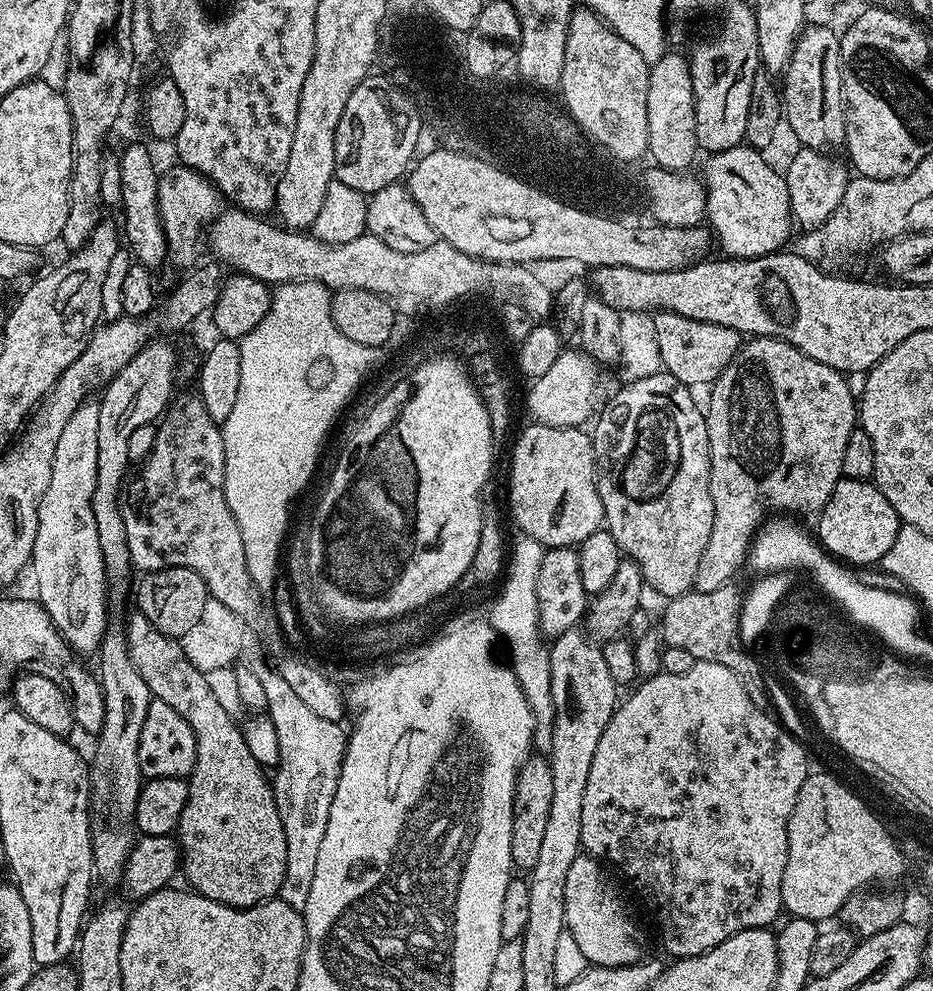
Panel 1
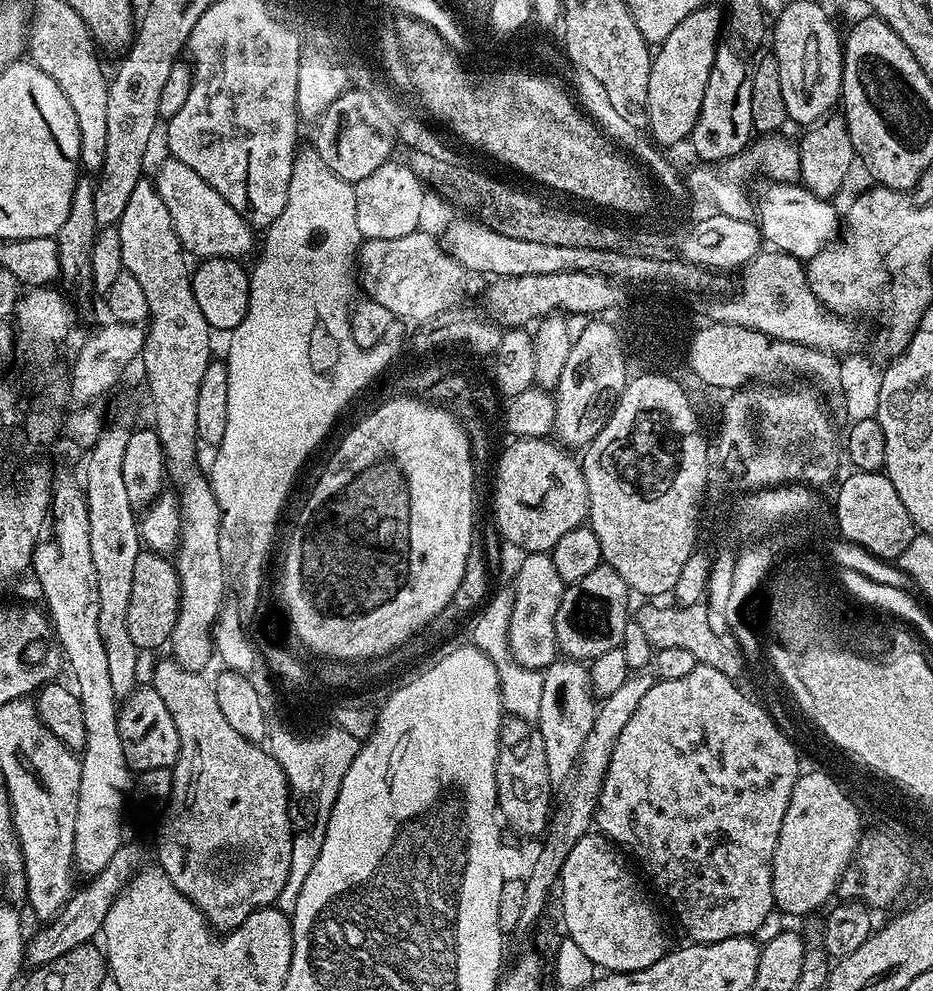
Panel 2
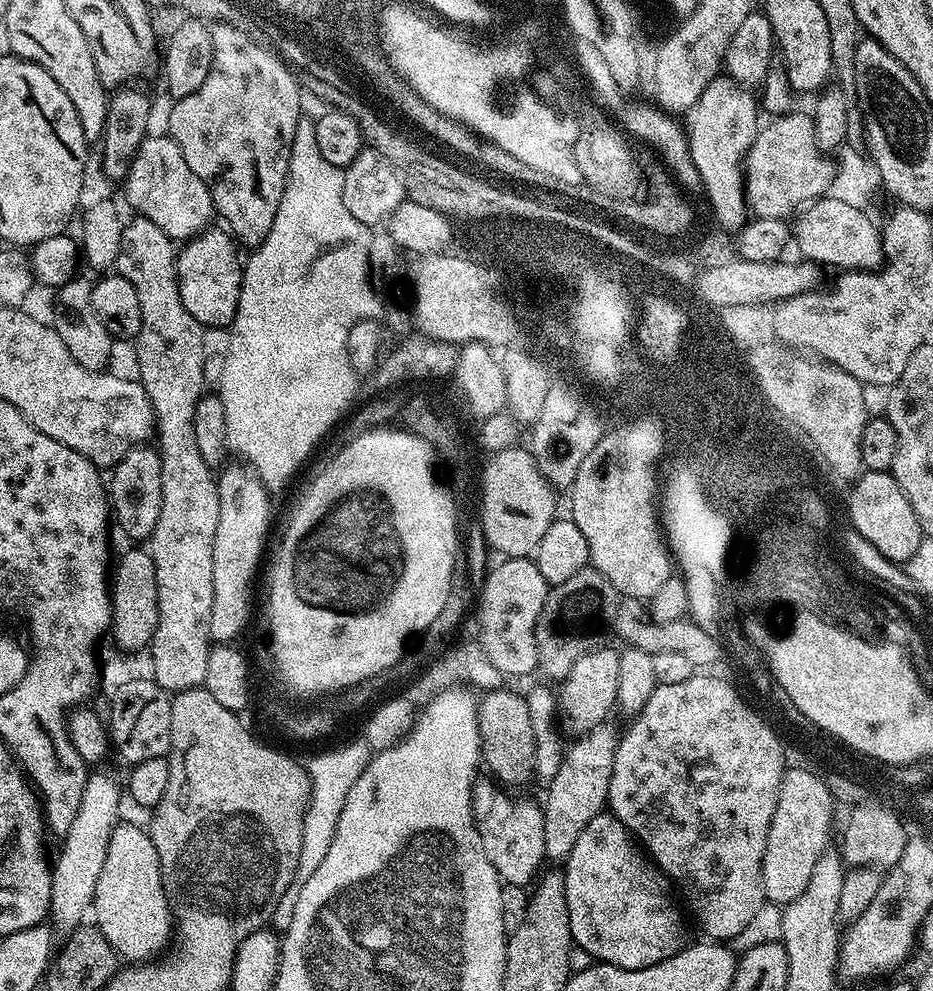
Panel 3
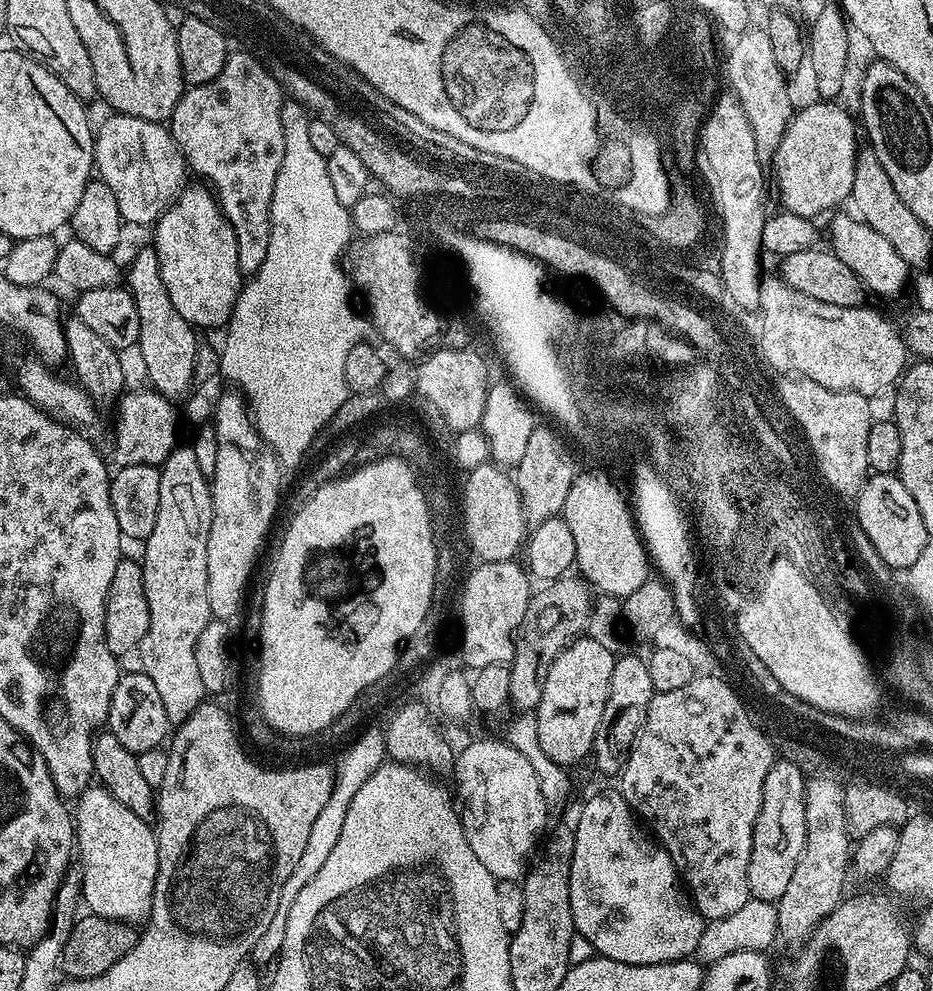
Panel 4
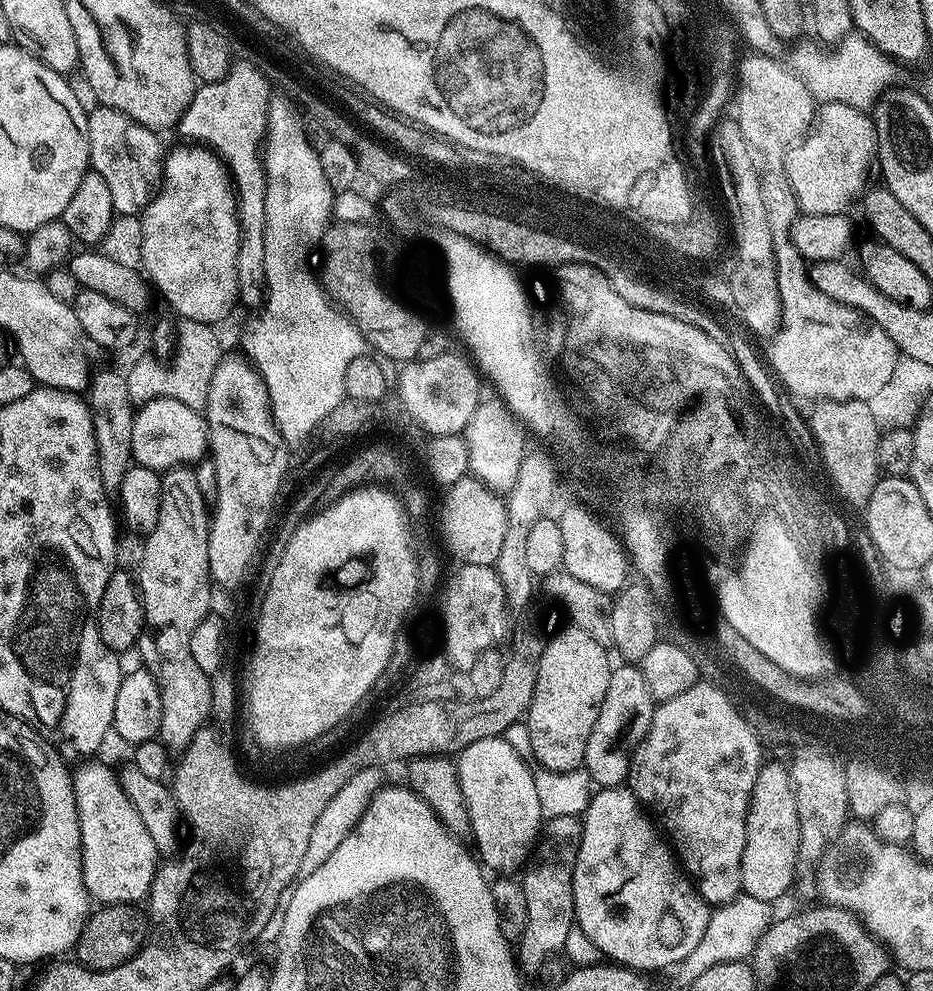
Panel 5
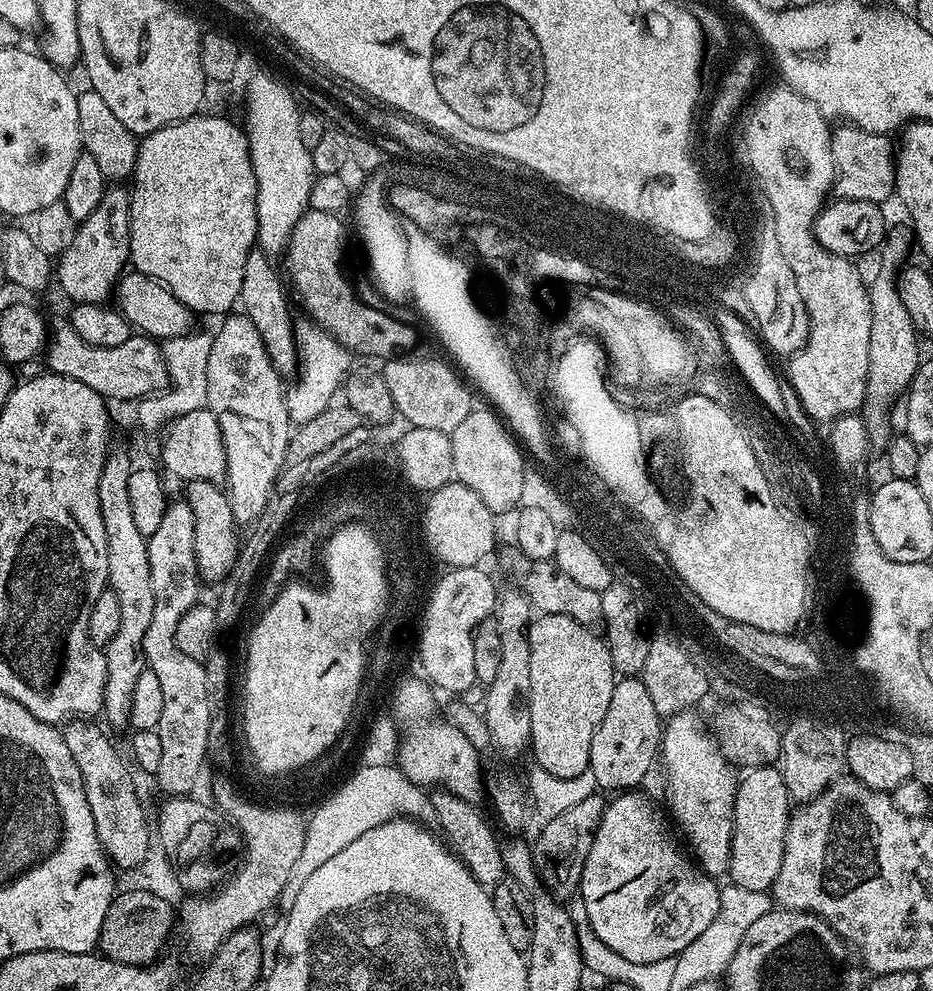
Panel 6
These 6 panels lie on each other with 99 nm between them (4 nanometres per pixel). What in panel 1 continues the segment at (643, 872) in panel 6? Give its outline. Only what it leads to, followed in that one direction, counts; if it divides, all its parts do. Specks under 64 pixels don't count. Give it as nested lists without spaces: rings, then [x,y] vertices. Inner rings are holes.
[[[581,854],[574,858],[570,874],[566,874],[566,930],[578,942],[589,965],[598,968],[617,968],[641,963],[644,940],[634,917],[628,913],[622,897],[604,873],[605,865],[594,856]]]

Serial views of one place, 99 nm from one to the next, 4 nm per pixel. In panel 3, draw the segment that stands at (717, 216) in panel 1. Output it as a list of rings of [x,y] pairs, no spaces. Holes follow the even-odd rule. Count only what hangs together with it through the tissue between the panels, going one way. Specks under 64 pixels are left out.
[[[831,198],[811,201],[795,217],[796,224],[794,220],[794,244],[800,247],[799,255],[821,266],[837,264],[840,270],[879,269],[886,260],[886,240],[878,224],[866,213],[864,208],[848,206]]]

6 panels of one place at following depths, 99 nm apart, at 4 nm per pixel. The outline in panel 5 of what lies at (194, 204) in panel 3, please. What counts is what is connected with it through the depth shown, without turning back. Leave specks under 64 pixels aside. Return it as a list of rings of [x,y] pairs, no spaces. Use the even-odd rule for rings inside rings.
[[[96,106],[93,109],[88,112],[91,171],[102,174],[116,212],[121,216],[135,216],[144,211],[161,179],[165,149],[160,149],[160,140],[156,137],[159,135],[153,129],[134,122],[113,108]]]

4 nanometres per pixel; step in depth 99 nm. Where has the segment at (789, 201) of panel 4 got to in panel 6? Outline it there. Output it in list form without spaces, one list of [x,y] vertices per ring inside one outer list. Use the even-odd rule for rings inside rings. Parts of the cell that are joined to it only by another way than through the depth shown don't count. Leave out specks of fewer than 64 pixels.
[[[842,124],[833,129],[832,153],[836,164],[833,193],[844,200],[874,201],[879,204],[893,197],[896,186],[896,148],[885,133],[864,131],[856,125]]]

